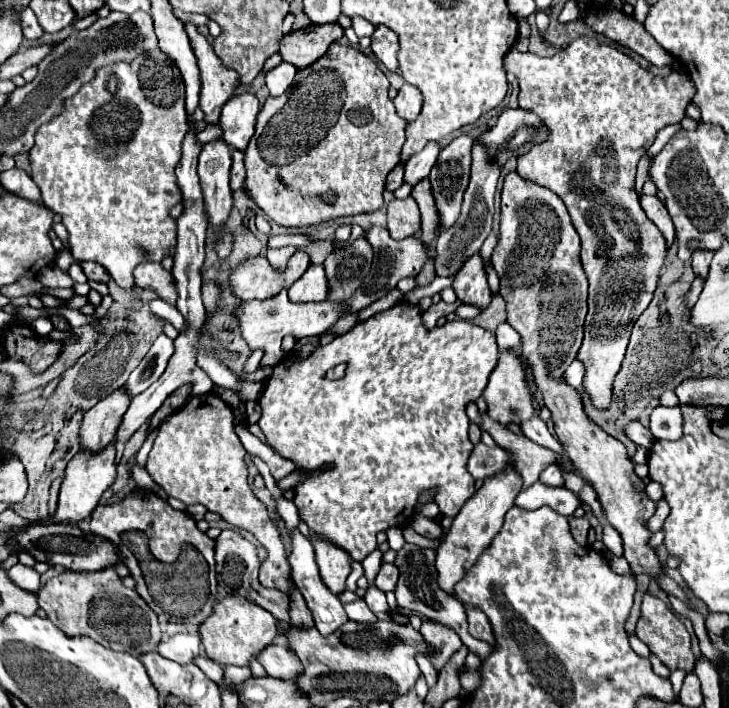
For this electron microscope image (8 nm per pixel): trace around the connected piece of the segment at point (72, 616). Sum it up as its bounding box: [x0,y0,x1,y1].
[37,569,161,655]

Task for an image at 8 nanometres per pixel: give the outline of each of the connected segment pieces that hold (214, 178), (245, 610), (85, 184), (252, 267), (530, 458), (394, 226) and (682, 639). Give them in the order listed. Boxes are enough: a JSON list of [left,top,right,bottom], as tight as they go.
[[199,139,233,229],[199,597,277,665],[29,47,187,289],[229,249,309,301],[467,403,575,489],[387,197,421,239],[635,593,695,673]]

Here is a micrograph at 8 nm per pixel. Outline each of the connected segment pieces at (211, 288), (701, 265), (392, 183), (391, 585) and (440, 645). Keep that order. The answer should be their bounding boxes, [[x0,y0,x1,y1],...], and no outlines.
[[203,283,219,311],[693,249,711,281],[387,165,403,191],[375,563,399,591],[421,621,463,671]]

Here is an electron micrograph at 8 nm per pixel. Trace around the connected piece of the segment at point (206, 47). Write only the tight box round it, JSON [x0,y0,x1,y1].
[185,23,239,125]

